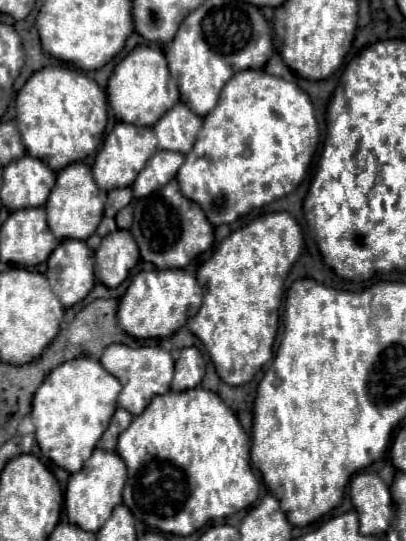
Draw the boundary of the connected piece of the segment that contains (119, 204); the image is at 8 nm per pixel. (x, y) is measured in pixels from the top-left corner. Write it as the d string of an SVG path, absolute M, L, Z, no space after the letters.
M118 188L108 192L108 202L106 202L106 216L114 218L118 210L122 210L124 206L128 206L132 200L132 190L130 188Z

